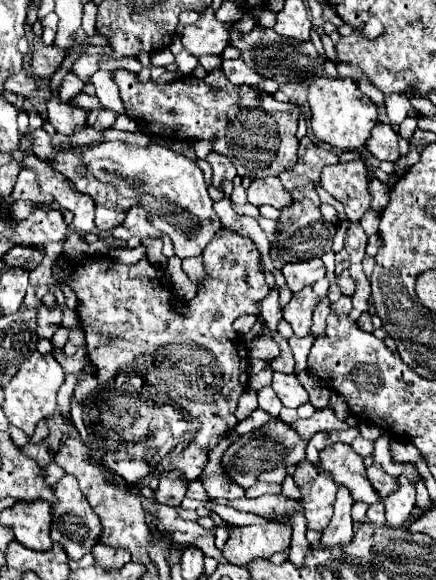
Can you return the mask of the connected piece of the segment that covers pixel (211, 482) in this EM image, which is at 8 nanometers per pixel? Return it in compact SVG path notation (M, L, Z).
M229 432L229 436L221 438L221 444L217 448L213 448L213 452L207 458L207 464L201 472L201 482L203 488L207 490L209 498L243 498L245 490L239 488L235 482L231 482L225 474L223 468L219 466L219 456L223 456L223 452L227 450L227 446L231 442L235 442L239 436L235 432Z

